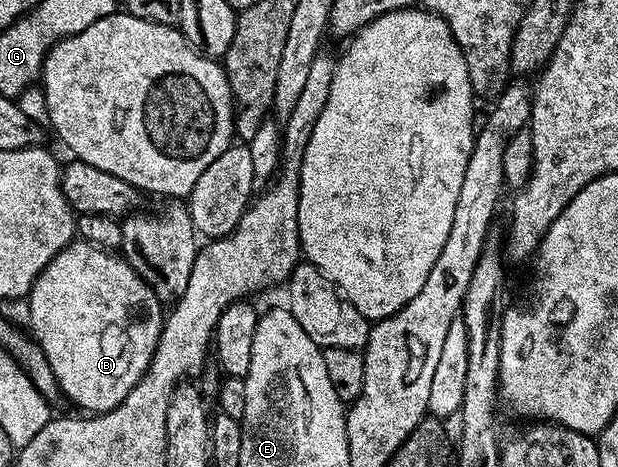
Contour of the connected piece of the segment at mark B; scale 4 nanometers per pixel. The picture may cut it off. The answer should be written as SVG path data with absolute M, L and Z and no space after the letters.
M78 238L70 243L67 248L60 250L60 254L56 254L56 258L52 258L52 262L48 262L48 266L39 274L32 286L28 303L30 303L29 331L44 350L44 354L52 366L52 374L56 374L59 393L63 397L67 396L72 403L79 404L82 407L79 409L90 414L107 412L116 406L120 406L120 402L124 402L124 398L128 398L128 390L132 390L132 386L136 386L142 375L148 370L148 366L152 362L152 354L156 350L158 339L162 333L164 308L158 296L146 285L144 278L140 278L140 274L136 274L136 270L132 270L132 266L127 260L122 259L121 255L105 252L103 248L97 248L95 244L90 244L87 240Z

